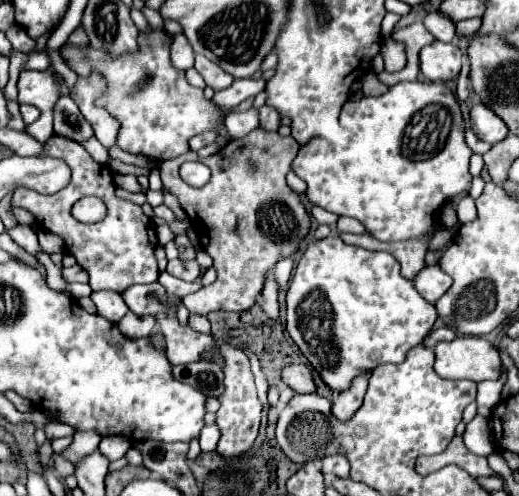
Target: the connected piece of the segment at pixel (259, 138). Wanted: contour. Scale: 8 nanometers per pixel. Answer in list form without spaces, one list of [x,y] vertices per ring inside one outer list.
[[[257,128],[241,140],[231,140],[217,154],[197,158],[211,168],[211,180],[203,188],[193,188],[179,176],[179,166],[195,160],[195,152],[177,156],[159,166],[165,190],[177,196],[201,240],[203,250],[213,258],[213,266],[217,268],[217,280],[211,286],[183,298],[191,314],[207,316],[213,310],[249,310],[261,294],[267,272],[279,260],[289,258],[299,250],[301,240],[309,234],[311,218],[301,196],[285,182],[297,152],[299,144],[291,136]]]

